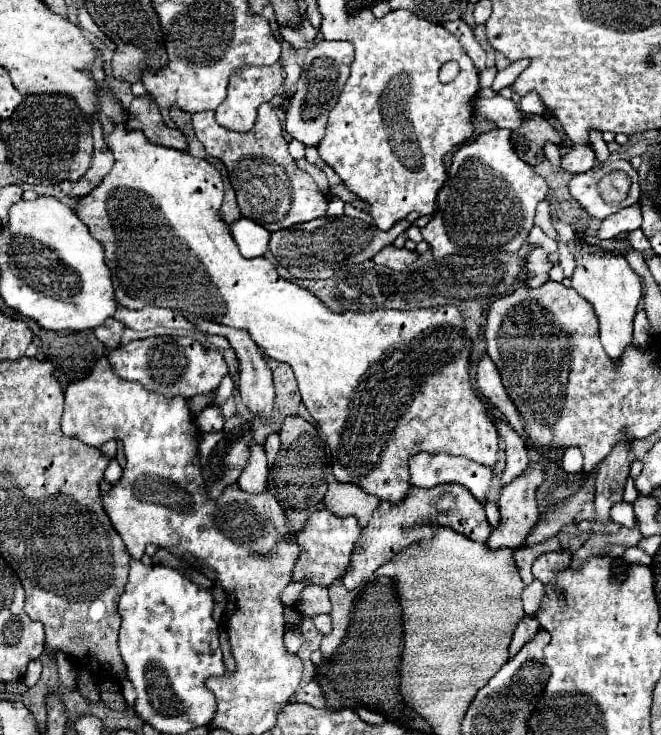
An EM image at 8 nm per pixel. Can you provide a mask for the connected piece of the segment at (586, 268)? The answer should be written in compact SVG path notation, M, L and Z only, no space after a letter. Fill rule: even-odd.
M576 220L578 246L572 252L576 260L576 270L572 276L572 288L578 290L596 310L600 320L600 340L610 358L620 358L624 346L632 342L632 318L636 314L638 300L642 298L642 282L638 274L630 268L622 250L616 248L590 248L586 244L586 226Z

